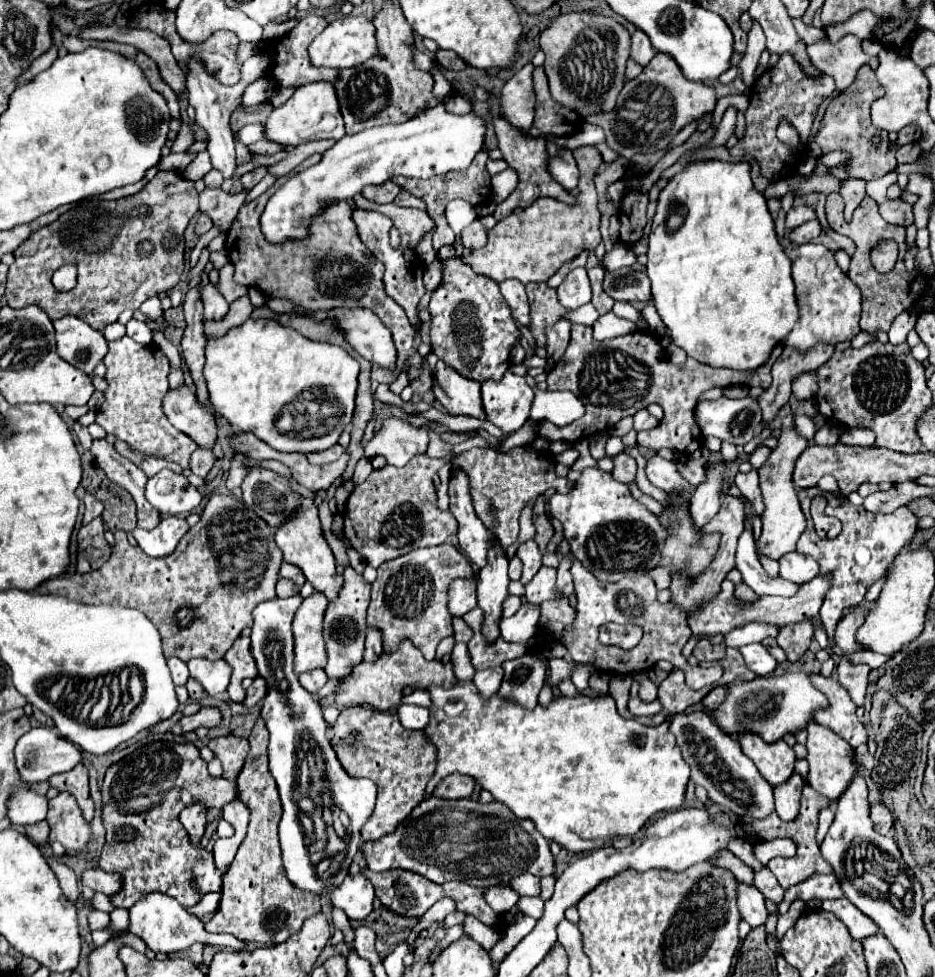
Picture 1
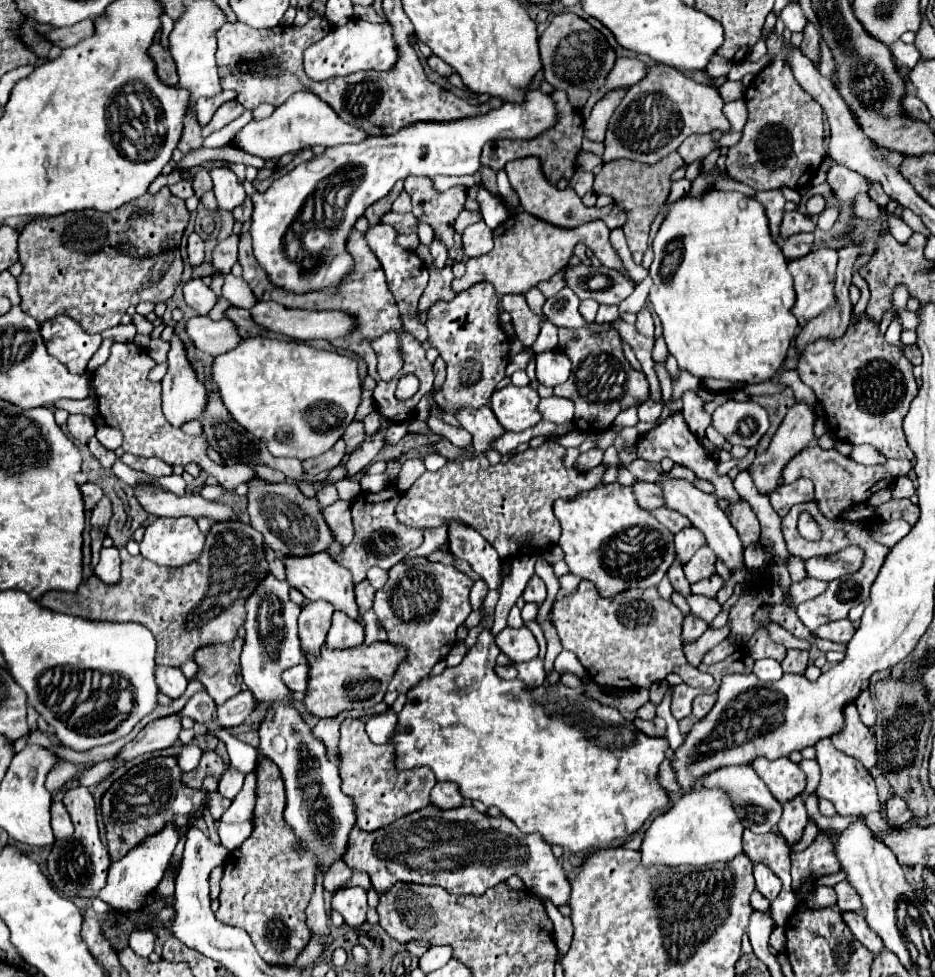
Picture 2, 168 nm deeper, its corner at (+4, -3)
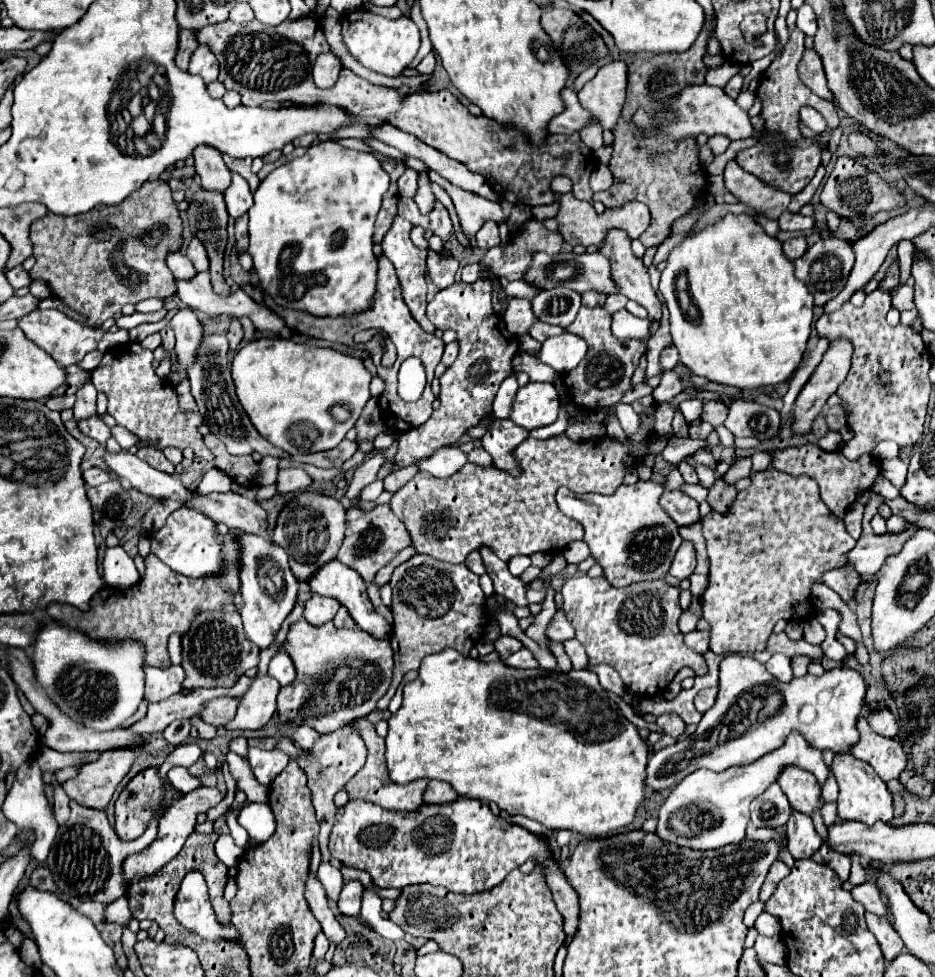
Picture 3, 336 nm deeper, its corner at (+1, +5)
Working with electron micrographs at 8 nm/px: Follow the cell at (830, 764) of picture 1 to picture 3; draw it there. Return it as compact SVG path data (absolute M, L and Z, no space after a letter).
M851 754L833 758L831 772L839 784L839 800L837 800L837 812L841 820L859 820L863 824L875 824L877 820L889 822L893 818L893 796L887 790L885 782L873 772L871 764L865 764Z

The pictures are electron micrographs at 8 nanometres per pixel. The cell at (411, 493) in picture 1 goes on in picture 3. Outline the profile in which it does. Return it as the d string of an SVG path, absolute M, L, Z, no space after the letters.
M379 504L373 510L361 510L355 506L347 512L347 522L349 524L347 524L345 540L339 548L337 560L355 568L367 584L373 580L377 570L381 570L385 564L389 564L389 560L393 560L393 556L397 556L403 548L407 548L411 544L405 524L401 524L401 520L397 520L397 516L389 508L389 504Z

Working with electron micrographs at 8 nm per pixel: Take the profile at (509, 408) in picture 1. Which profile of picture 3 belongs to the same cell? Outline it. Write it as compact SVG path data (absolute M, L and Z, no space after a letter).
M529 382L521 386L515 394L509 418L525 428L537 428L547 426L557 420L561 402L557 396L557 390L549 382Z

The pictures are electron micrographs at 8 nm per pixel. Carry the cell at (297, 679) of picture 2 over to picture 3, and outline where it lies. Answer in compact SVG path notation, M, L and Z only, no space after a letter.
M277 652L273 658L271 658L271 664L269 664L269 676L273 676L275 680L279 680L281 686L285 684L291 684L297 676L295 668L293 668L293 660L287 652Z

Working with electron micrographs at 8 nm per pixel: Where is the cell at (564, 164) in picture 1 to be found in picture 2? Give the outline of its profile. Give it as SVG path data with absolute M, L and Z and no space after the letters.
M576 172L574 178L570 180L570 188L574 188L578 196L584 196L586 192L592 192L592 182L594 182L592 172Z

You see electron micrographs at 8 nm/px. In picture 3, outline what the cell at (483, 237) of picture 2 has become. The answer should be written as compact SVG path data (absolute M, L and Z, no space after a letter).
M485 222L481 226L481 230L475 234L475 242L479 248L487 250L487 248L493 248L493 246L499 246L501 244L501 238L499 238L499 228L495 222Z

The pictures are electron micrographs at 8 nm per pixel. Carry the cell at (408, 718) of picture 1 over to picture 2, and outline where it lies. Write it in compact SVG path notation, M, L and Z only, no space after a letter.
M392 710L378 714L366 722L366 732L374 744L384 744L396 728L396 714Z

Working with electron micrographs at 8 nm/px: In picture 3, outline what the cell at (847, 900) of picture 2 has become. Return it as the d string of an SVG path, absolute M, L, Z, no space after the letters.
M867 880L867 882L863 882L863 884L853 886L851 896L853 896L857 902L861 902L861 904L865 906L865 910L871 912L871 914L877 914L877 916L885 916L885 914L887 914L887 906L883 904L881 894L879 894L879 890L877 890L877 886L875 886L873 882Z

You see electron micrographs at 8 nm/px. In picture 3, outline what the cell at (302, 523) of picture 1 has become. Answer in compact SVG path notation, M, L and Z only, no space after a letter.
M329 560L329 564L323 564L315 574L313 578L307 580L307 586L313 594L321 594L321 596L331 596L335 600L339 600L347 610L349 614L353 616L353 620L357 622L357 626L369 634L373 634L375 638L387 638L389 632L391 632L391 624L379 616L373 608L373 604L369 602L367 598L367 584L361 580L361 576L357 576L357 572L345 564L341 564L339 560Z

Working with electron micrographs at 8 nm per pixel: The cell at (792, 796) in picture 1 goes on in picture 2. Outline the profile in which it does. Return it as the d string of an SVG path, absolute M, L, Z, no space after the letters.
M796 796L794 800L784 804L784 814L782 814L780 822L778 822L778 830L788 840L788 844L794 846L802 838L802 832L804 832L806 824L808 824L806 806L804 806L802 798Z

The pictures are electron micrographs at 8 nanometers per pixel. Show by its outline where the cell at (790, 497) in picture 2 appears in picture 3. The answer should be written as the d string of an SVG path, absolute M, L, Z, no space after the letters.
M775 468L765 470L765 472L757 472L751 474L753 484L737 494L737 500L733 502L731 510L727 516L719 514L719 512L711 512L707 518L703 518L703 536L707 540L707 554L709 554L709 586L703 592L703 618L709 624L709 632L711 632L711 644L709 650L715 654L733 654L733 652L755 652L755 650L765 650L765 642L769 638L769 634L773 632L773 626L777 624L777 620L785 618L785 620L799 620L803 616L807 616L807 604L809 602L809 584L813 580L821 582L823 572L839 568L845 564L845 554L855 546L855 540L851 538L851 534L847 532L845 524L841 518L833 516L833 512L829 512L829 508L823 504L823 500L819 498L819 488L817 482L809 476L789 476L785 472L779 472Z

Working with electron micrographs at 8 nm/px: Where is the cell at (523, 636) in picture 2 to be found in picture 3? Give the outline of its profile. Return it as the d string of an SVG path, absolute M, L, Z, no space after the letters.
M499 636L495 640L495 650L501 654L501 660L505 660L509 654L513 654L513 652L517 652L521 648L523 648L521 640L517 640L513 636Z

